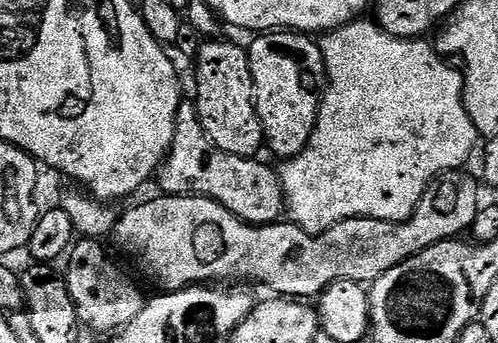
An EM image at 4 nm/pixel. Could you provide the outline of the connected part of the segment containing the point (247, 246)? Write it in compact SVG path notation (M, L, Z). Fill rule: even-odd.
M468 171L439 173L426 187L416 210L404 221L383 221L373 217L346 217L324 233L315 235L291 223L250 225L239 221L226 207L208 197L174 197L156 195L145 205L136 205L119 214L114 238L124 253L129 253L144 268L144 273L164 291L187 289L205 283L228 283L231 277L245 277L260 285L269 285L276 295L288 299L316 299L336 281L377 281L386 271L398 267L406 259L426 251L443 241L467 234L482 204L480 189Z

